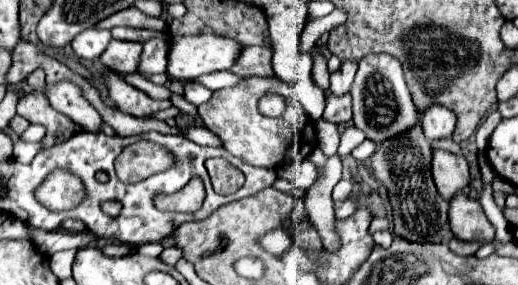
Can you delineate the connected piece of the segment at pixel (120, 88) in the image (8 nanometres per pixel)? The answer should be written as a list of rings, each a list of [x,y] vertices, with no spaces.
[[[104,70],[102,78],[104,78],[104,86],[108,88],[108,98],[124,114],[130,114],[136,118],[150,118],[156,112],[170,108],[168,100],[152,100],[148,94],[130,86],[122,76],[110,70]]]

